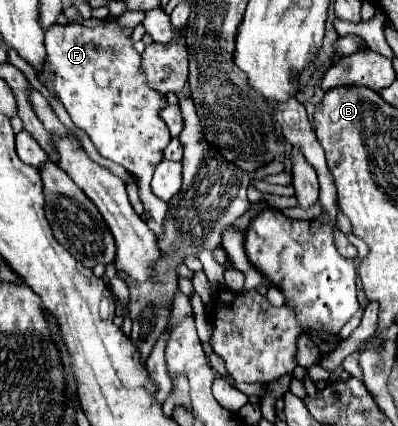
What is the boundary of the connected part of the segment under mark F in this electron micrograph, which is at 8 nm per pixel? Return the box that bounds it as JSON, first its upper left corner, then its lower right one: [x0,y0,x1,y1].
[46,16,172,234]

